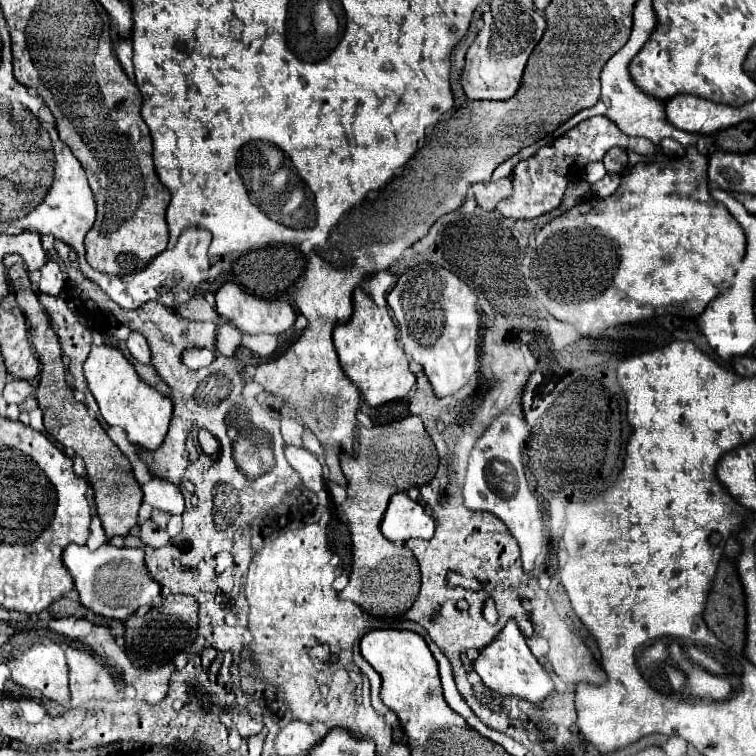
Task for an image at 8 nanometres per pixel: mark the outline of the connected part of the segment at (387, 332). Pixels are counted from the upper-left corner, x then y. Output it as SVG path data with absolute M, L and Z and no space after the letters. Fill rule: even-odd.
M362 288L352 292L352 310L352 318L334 330L334 346L344 374L370 406L406 398L416 384L416 376L410 372L408 358L398 344L398 326L392 322L388 310L376 306Z

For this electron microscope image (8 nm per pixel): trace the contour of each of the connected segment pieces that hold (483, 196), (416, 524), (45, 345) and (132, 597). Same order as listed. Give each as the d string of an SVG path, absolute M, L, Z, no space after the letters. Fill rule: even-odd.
M502 178L498 182L480 182L480 184L474 184L472 190L478 206L482 206L484 210L494 210L500 200L512 194L512 180Z
M398 492L390 498L382 520L382 534L390 542L406 542L410 538L430 540L434 534L434 520L418 502L410 500L406 492Z
M14 264L8 270L8 278L10 278L12 286L14 286L18 308L24 312L24 316L28 320L28 328L32 332L32 346L34 346L36 358L42 364L36 398L38 398L40 410L44 412L46 432L50 436L54 436L64 448L72 450L76 456L80 456L84 460L88 480L90 480L92 490L94 490L96 514L102 520L106 536L108 538L128 536L130 530L136 526L138 508L142 504L142 488L138 486L138 482L134 478L132 464L126 458L126 454L122 454L120 448L108 438L108 434L100 426L100 422L88 414L88 408L74 398L72 388L66 384L66 368L62 364L62 350L60 350L56 332L52 330L48 316L40 308L38 296L32 292L28 272L26 272L24 264Z
M70 544L64 550L64 566L74 578L74 588L80 592L80 602L106 618L126 620L140 606L150 606L152 600L160 594L160 584L152 580L144 566L142 548L116 548L104 544L98 550L88 550L88 546Z

